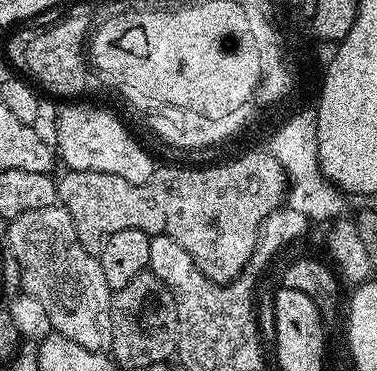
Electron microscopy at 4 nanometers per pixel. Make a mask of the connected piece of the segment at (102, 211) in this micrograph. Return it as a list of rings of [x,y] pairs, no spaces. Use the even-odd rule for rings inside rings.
[[[269,151],[250,152],[247,156],[242,156],[239,160],[230,160],[227,164],[214,164],[211,168],[162,168],[155,167],[154,177],[143,184],[133,184],[132,182],[124,182],[124,178],[118,178],[116,174],[104,174],[96,170],[69,170],[63,171],[63,176],[57,177],[58,185],[58,204],[68,210],[68,214],[72,214],[72,222],[76,226],[76,234],[80,238],[80,246],[84,246],[84,250],[95,254],[101,252],[104,242],[108,242],[108,238],[112,238],[112,234],[116,234],[116,230],[144,230],[149,236],[170,236],[176,242],[180,242],[180,246],[184,246],[184,250],[188,250],[188,254],[192,254],[192,262],[196,262],[199,270],[206,275],[212,282],[217,284],[233,284],[235,280],[241,276],[242,271],[246,268],[246,263],[252,258],[254,247],[258,244],[258,233],[262,230],[262,223],[276,211],[283,207],[284,201],[288,196],[288,177],[286,171],[280,166],[280,162]]]

